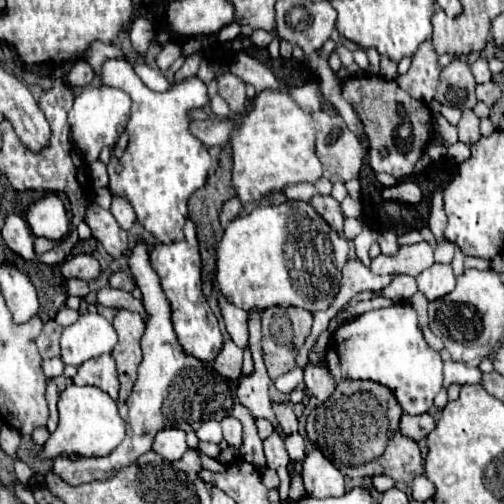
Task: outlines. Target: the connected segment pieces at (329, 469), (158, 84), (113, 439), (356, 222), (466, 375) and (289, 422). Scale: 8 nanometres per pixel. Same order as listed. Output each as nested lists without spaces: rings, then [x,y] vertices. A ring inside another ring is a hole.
[[[318,449],[304,459],[302,479],[306,493],[312,497],[342,497],[346,493],[344,475]]]
[[[134,61],[132,65],[134,65],[134,71],[138,73],[138,77],[140,77],[150,89],[154,89],[154,91],[166,91],[166,89],[170,89],[170,83],[166,81],[166,77],[164,77],[160,71],[150,69],[148,65],[138,63],[138,61]]]
[[[68,385],[58,399],[58,413],[60,421],[56,431],[50,435],[42,449],[42,459],[54,459],[60,453],[70,453],[70,455],[82,455],[82,457],[102,457],[114,451],[126,435],[126,425],[122,417],[118,415],[116,401],[102,389],[92,387],[92,385]]]
[[[346,219],[344,221],[344,237],[348,241],[352,241],[360,231],[362,231],[362,221],[360,219]]]
[[[448,361],[444,363],[444,387],[449,387],[452,383],[456,385],[476,385],[482,379],[482,371],[478,367],[468,367],[462,363]]]
[[[272,403],[272,409],[274,409],[276,419],[278,419],[278,423],[280,423],[280,427],[282,427],[282,431],[286,435],[298,431],[298,421],[296,421],[296,415],[294,415],[290,405],[286,405],[286,403]]]

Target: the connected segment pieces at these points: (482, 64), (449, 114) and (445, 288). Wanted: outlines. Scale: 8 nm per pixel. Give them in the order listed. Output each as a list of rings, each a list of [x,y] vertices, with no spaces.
[[[478,57],[478,59],[470,65],[470,69],[472,69],[472,73],[474,73],[474,77],[476,77],[478,83],[486,83],[486,81],[492,79],[490,69],[488,69],[488,61],[482,59],[482,57]]]
[[[436,100],[431,101],[429,107],[432,110],[437,110],[451,125],[456,126],[461,119],[462,111],[457,107],[446,106]]]
[[[434,263],[432,267],[428,267],[426,271],[422,271],[416,277],[416,283],[418,283],[418,291],[422,291],[428,301],[444,297],[454,289],[452,267],[442,265],[442,263]]]

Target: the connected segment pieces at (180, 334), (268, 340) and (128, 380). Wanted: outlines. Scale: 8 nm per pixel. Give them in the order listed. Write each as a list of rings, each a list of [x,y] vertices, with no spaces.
[[[188,219],[184,225],[184,239],[178,243],[158,243],[150,249],[150,265],[160,277],[162,291],[170,301],[172,309],[172,325],[176,337],[188,355],[198,357],[200,361],[214,361],[222,351],[224,337],[218,329],[218,319],[212,315],[204,293],[202,293],[202,279],[200,279],[200,253],[196,241],[196,225]]]
[[[270,307],[262,315],[262,351],[264,351],[264,363],[268,369],[270,379],[276,379],[292,369],[296,369],[296,353],[304,345],[306,337],[312,329],[312,313],[296,307]]]
[[[122,309],[114,315],[114,329],[118,333],[118,343],[112,351],[112,357],[118,367],[118,377],[120,377],[118,401],[126,401],[136,381],[136,369],[142,361],[140,339],[144,335],[146,325],[138,313]]]

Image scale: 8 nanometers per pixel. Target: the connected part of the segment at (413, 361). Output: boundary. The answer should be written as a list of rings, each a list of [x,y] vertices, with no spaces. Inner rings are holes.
[[[408,303],[368,311],[350,323],[344,323],[330,337],[326,359],[328,371],[336,381],[350,377],[382,383],[396,395],[404,413],[410,415],[426,413],[434,405],[436,393],[442,389],[440,353],[430,349],[424,341],[416,311]]]

